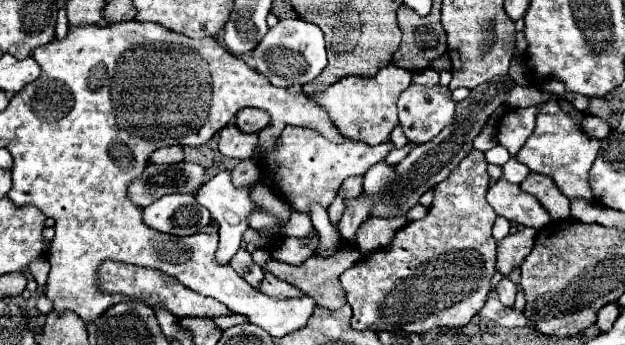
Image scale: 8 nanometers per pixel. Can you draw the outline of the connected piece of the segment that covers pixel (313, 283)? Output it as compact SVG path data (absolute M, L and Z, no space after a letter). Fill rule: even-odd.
M340 249L340 251L336 251L336 255L332 255L332 257L312 255L304 265L286 265L286 263L276 261L276 259L268 259L266 265L264 265L264 269L266 269L268 273L272 273L274 277L284 279L284 281L288 281L290 285L302 289L306 295L314 297L314 301L316 301L318 307L324 307L324 309L340 309L340 307L346 303L346 295L344 295L344 291L342 291L342 287L340 287L338 277L340 277L348 267L352 267L354 263L358 263L360 257L362 257L362 255L356 253L356 249Z

